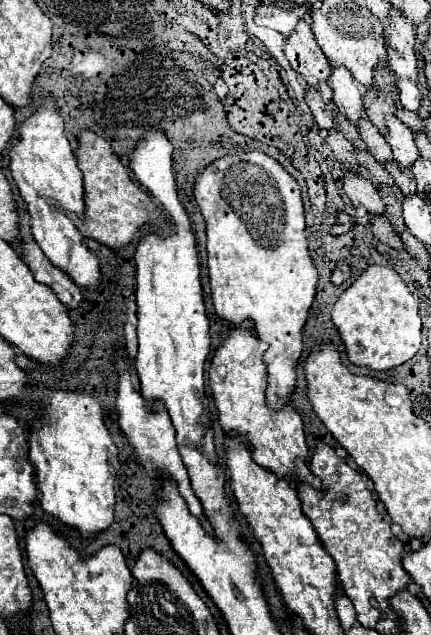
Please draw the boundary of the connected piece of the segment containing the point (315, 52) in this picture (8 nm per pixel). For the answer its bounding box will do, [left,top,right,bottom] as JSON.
[284,18,330,84]

